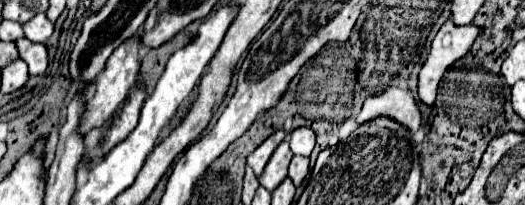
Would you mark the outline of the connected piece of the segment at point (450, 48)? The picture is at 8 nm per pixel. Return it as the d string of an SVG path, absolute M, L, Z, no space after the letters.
M448 20L432 40L428 58L422 64L422 70L418 74L418 102L426 106L434 106L438 84L442 80L442 74L452 66L458 58L462 58L474 40L478 38L480 28L474 24L468 26L454 26L452 20Z

